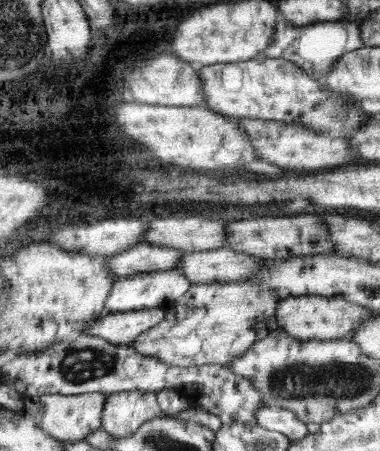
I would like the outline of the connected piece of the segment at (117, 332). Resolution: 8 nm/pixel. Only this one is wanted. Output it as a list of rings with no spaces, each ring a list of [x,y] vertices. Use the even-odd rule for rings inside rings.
[[[163,308],[106,313],[87,324],[84,334],[101,338],[113,345],[130,345],[137,336],[157,325],[164,316]]]

